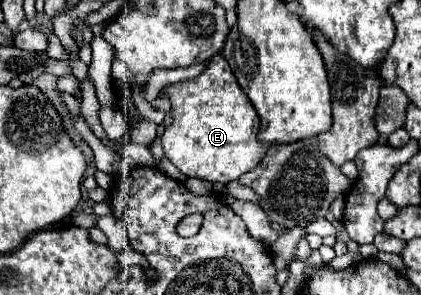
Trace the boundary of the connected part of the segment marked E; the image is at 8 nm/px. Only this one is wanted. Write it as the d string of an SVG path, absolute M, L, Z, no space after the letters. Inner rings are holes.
M210 61L208 67L196 79L166 85L160 95L168 97L170 105L172 105L172 123L166 127L166 131L162 135L164 155L186 177L202 177L212 183L228 185L230 181L238 179L240 175L252 171L258 165L258 161L262 161L268 145L262 145L258 141L258 129L260 129L258 113L256 113L254 105L250 103L250 99L246 97L246 93L242 91L242 87L238 85L236 77L232 75L228 61Z

